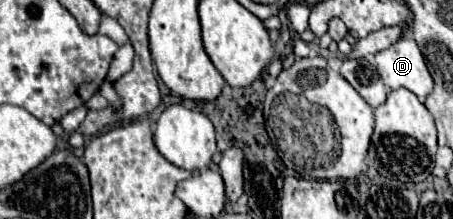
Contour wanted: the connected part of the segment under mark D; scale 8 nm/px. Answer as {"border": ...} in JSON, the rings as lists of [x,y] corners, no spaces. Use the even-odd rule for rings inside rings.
{"border":[[[399,39],[375,55],[377,71],[387,87],[405,87],[421,101],[433,91],[433,79],[415,39]]]}

